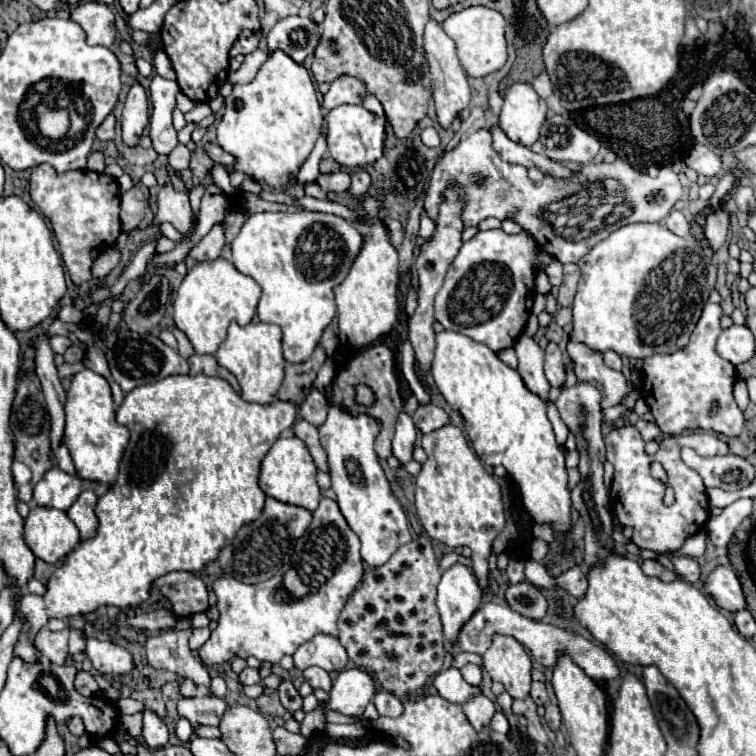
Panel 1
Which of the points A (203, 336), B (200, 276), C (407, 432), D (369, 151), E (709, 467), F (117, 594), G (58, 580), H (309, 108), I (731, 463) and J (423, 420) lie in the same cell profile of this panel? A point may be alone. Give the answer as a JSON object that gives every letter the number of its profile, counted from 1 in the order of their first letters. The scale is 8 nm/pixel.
{"A":1,"B":1,"C":2,"D":3,"E":4,"F":5,"G":5,"H":6,"I":4,"J":7}

